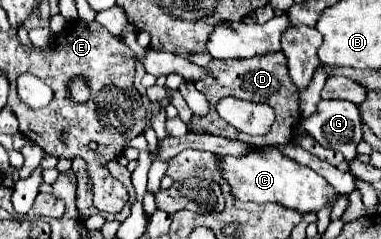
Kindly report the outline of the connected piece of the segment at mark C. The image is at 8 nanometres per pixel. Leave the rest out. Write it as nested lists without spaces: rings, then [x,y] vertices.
[[[261,147],[253,149],[243,157],[217,157],[217,165],[221,175],[225,177],[231,193],[239,201],[255,201],[255,203],[279,203],[283,207],[295,209],[299,213],[319,211],[323,205],[335,205],[337,191],[313,169],[299,165],[297,161],[289,159],[275,147]]]

